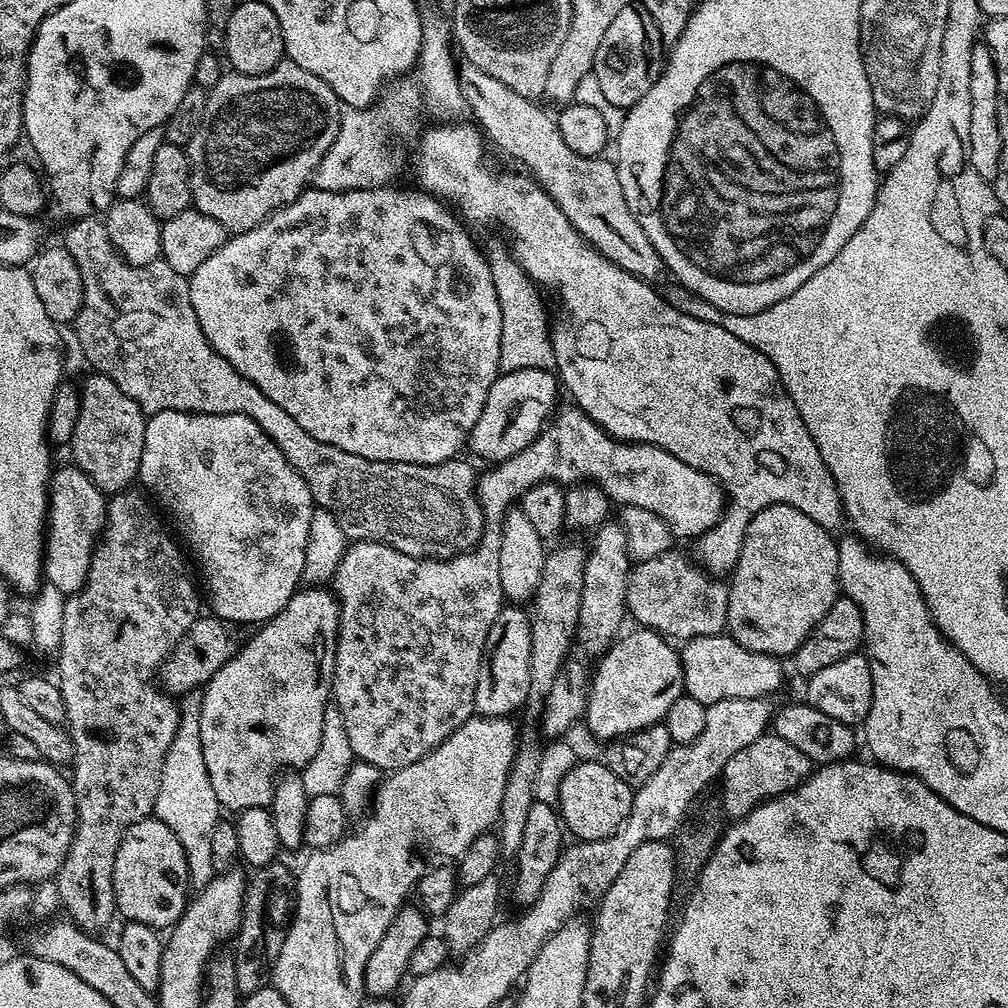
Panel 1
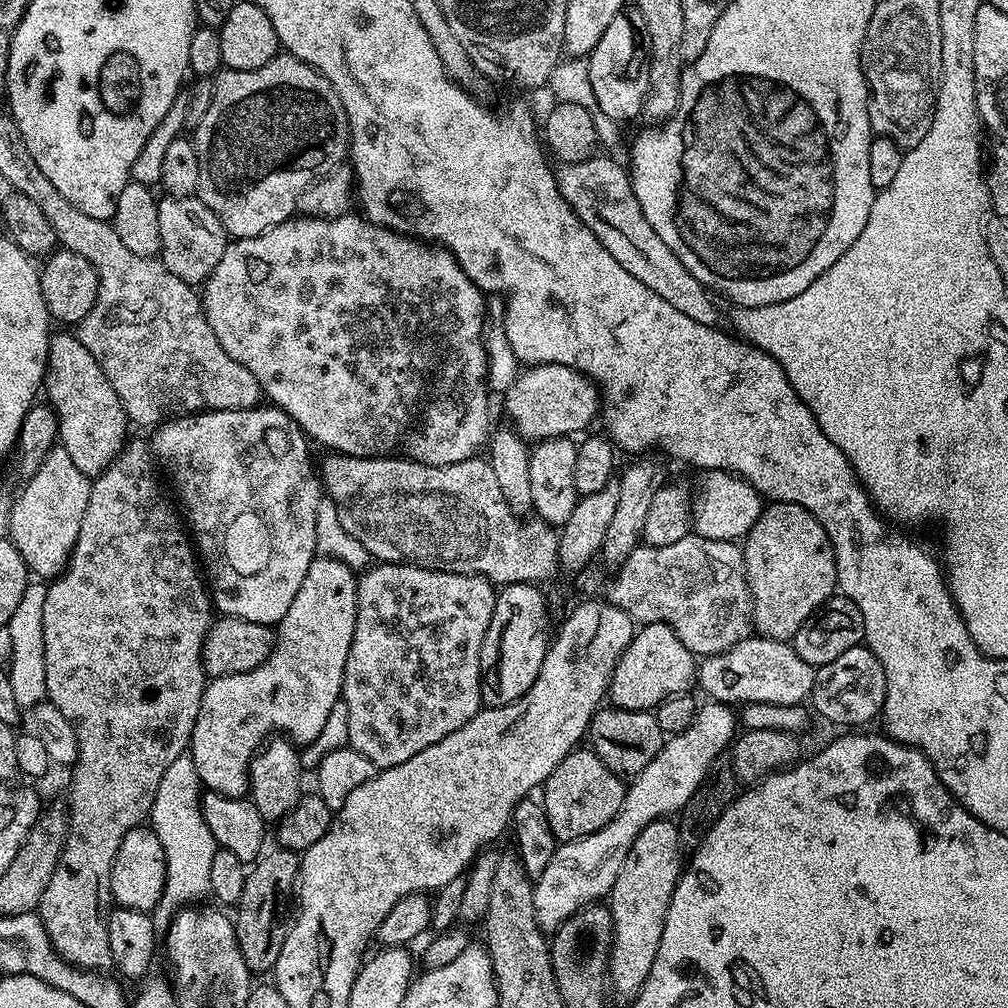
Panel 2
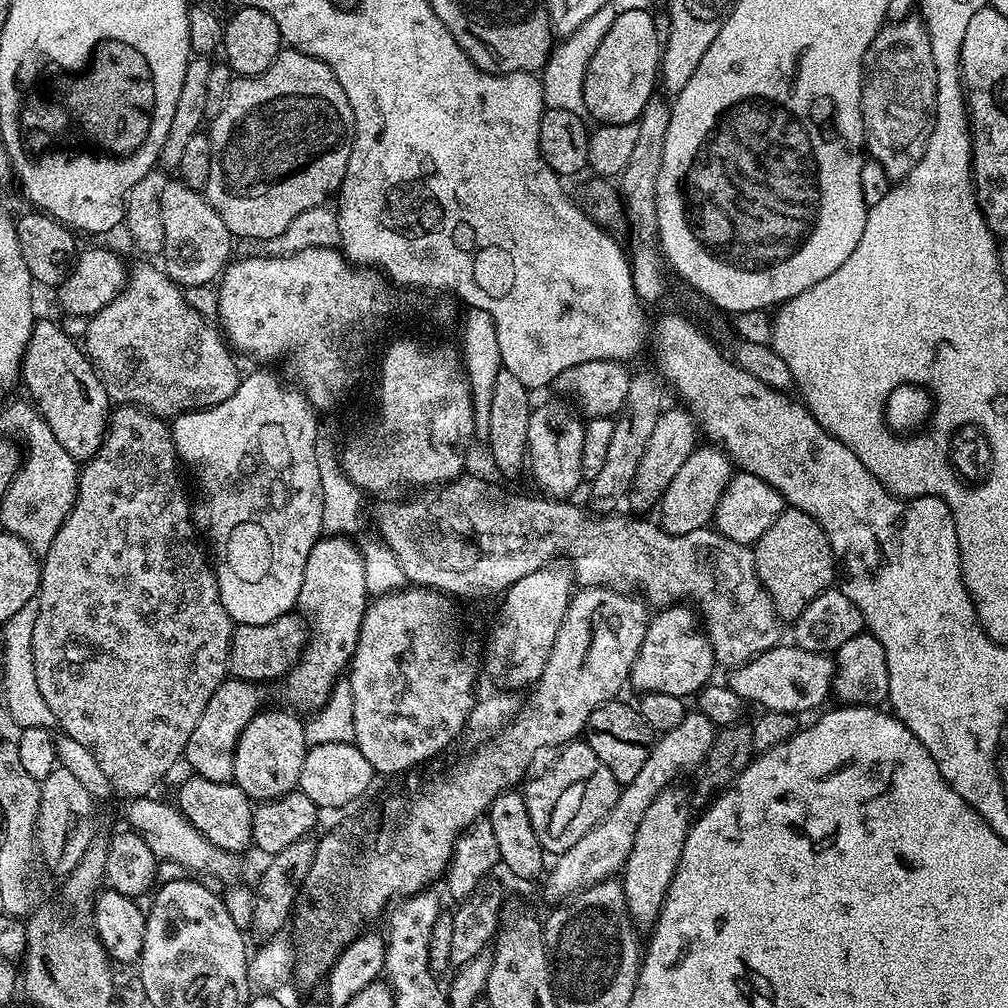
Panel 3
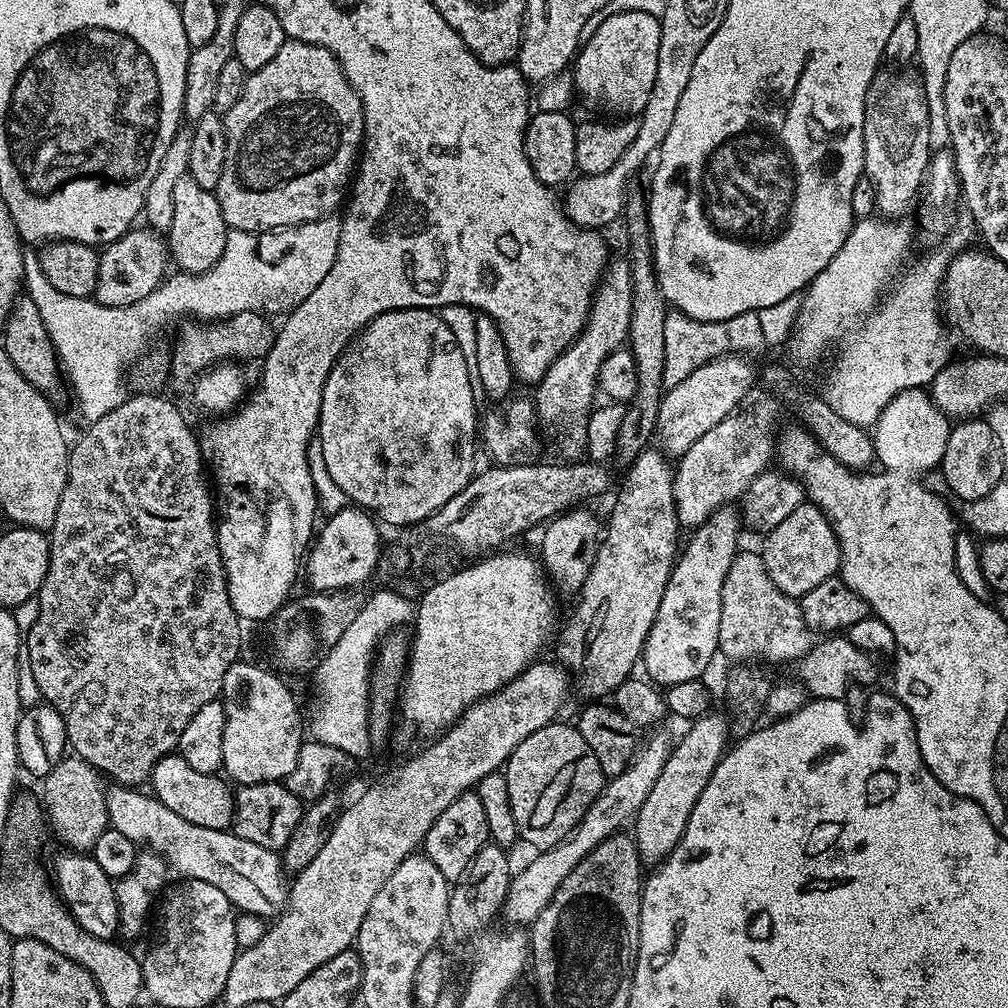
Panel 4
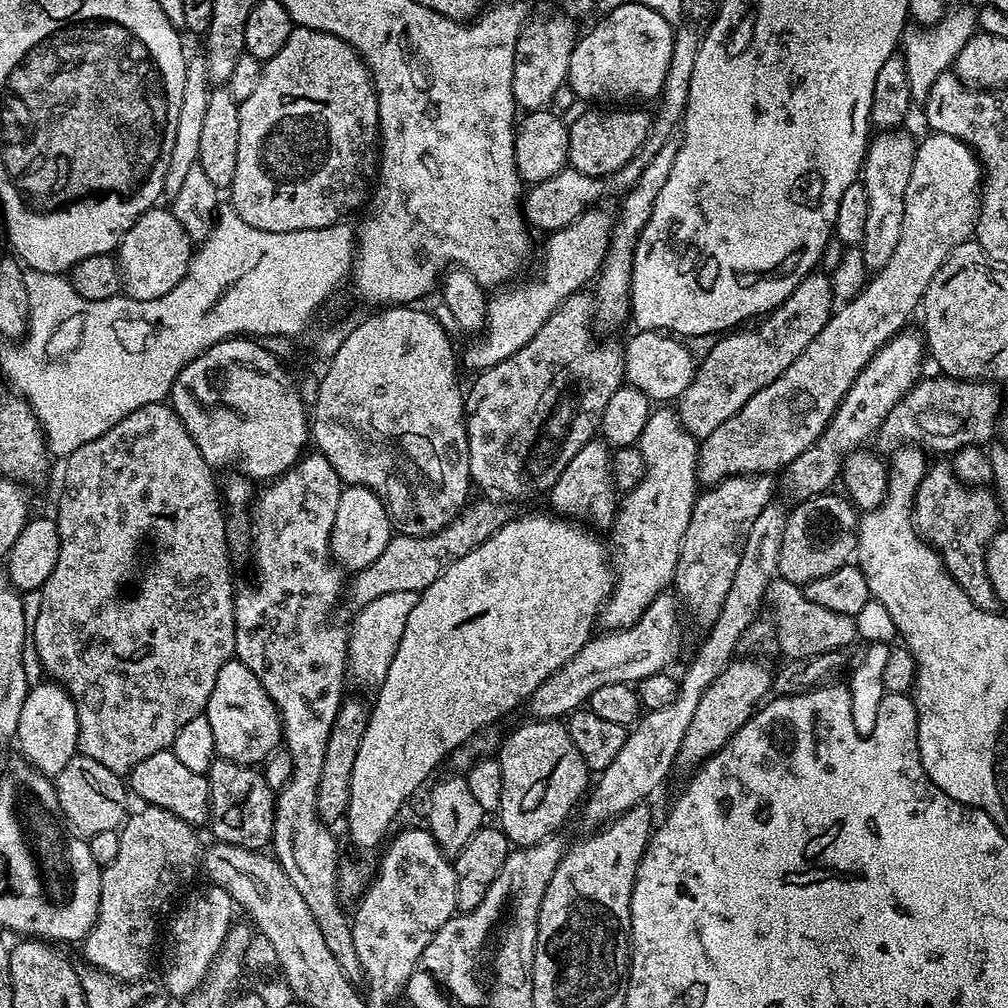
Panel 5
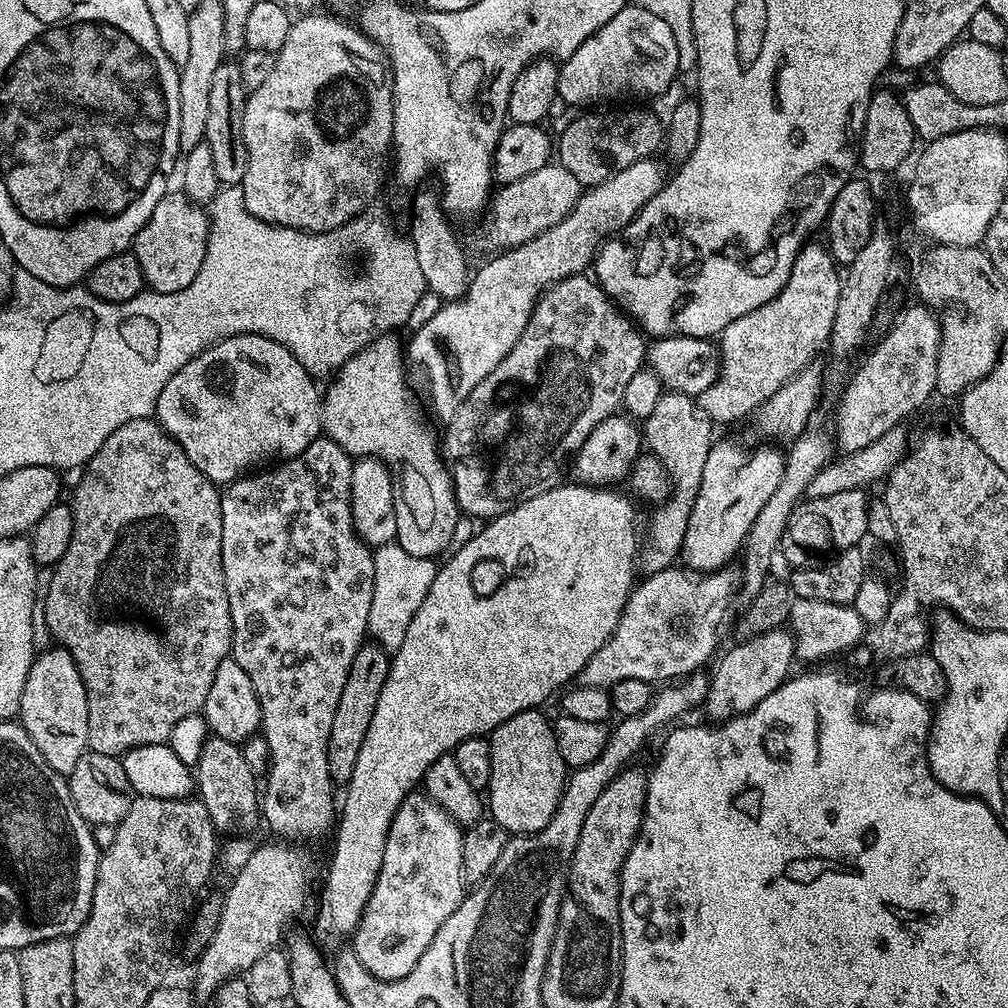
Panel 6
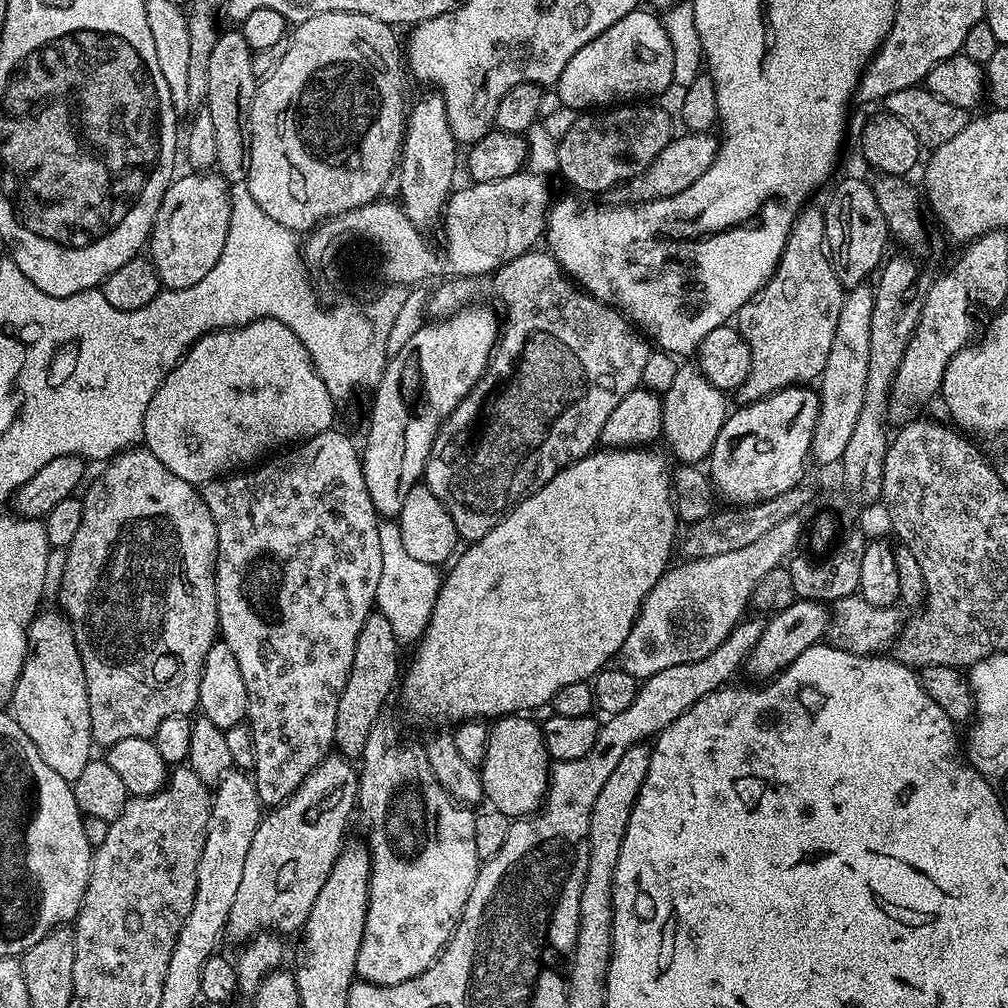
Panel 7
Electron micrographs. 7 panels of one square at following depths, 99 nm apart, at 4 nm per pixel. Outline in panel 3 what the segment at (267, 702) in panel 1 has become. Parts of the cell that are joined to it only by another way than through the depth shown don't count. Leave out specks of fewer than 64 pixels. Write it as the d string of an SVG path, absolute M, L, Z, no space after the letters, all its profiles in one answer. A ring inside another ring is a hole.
M325 535L317 540L314 550L310 550L310 558L306 558L306 574L302 574L298 601L299 611L310 625L310 635L299 660L286 677L287 703L293 709L315 710L327 702L337 680L345 675L358 646L362 618L369 603L366 566L360 549L346 536ZM229 678L218 686L218 690L214 690L210 702L206 702L206 710L202 710L202 718L198 718L198 726L194 726L194 734L190 734L190 742L186 742L183 755L195 775L223 784L232 780L238 738L250 718L254 718L265 703L260 688L261 685L256 682Z

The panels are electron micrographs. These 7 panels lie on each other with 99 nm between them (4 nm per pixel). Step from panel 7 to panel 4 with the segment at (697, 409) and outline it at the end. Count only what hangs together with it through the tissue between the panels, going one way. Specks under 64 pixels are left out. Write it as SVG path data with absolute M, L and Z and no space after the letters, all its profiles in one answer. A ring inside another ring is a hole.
M649 446L625 472L628 473L624 476L624 485L621 486L620 493L619 488L615 493L616 501L612 504L612 513L608 516L608 524L606 520L600 546L596 550L596 561L578 593L581 600L577 602L568 625L559 629L558 639L555 641L555 659L573 677L580 676L580 692L584 696L592 696L588 698L611 697L616 688L635 673L632 672L635 668L637 671L644 654L644 643L656 621L662 594L672 577L672 566L678 555L676 535L682 532L674 506L674 468L669 457Z

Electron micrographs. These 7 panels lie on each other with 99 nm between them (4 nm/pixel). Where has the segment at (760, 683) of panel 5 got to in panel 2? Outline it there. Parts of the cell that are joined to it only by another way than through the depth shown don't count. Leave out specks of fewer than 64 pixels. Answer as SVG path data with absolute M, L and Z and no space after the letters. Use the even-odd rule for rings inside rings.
M671 819L655 820L650 822L634 838L630 850L626 854L626 862L622 862L622 870L618 870L618 878L614 878L614 886L606 900L606 907L612 914L612 942L608 954L608 982L610 996L624 1006L631 1005L637 994L642 990L646 978L650 974L650 966L654 966L654 958L658 954L658 942L662 942L662 930L666 922L666 910L670 898L676 889L676 883L680 880L682 860L680 864L679 827Z

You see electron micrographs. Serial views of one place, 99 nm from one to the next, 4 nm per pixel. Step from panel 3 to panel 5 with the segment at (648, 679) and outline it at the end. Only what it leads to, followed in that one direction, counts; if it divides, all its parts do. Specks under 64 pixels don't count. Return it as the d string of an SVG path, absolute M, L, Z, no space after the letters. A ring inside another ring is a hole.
M768 474L727 476L697 495L690 526L686 526L678 554L674 592L681 605L686 604L696 611L704 626L716 620L722 610L722 602L726 602L726 594L730 594L734 570L738 570L738 558L742 554L746 534L750 534L750 526L754 526L754 518L762 514L767 504L773 503L772 480Z

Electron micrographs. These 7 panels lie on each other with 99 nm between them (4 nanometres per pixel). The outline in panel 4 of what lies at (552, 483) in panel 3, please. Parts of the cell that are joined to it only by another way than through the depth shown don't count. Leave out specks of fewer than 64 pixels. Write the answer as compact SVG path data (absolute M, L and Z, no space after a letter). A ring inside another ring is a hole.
M613 259L604 270L596 289L588 320L572 345L549 366L546 374L535 385L534 407L538 428L545 437L556 443L559 459L576 462L587 453L586 426L594 407L592 399L598 396L598 381L602 362L613 350L627 341L632 314L632 275L627 259Z

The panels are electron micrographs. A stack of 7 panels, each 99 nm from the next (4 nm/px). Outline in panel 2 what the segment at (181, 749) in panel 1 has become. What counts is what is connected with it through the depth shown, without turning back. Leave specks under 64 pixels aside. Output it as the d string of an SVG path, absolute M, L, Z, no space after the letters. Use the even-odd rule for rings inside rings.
M191 755L179 756L166 774L162 774L162 782L158 782L156 797L150 813L150 827L155 832L158 842L162 842L164 861L166 861L166 878L164 893L150 915L157 934L164 934L171 926L176 913L183 908L195 905L199 896L208 896L210 886L210 866L214 866L214 854L217 850L216 839L204 821L200 809L202 785L198 778L198 770L194 770Z

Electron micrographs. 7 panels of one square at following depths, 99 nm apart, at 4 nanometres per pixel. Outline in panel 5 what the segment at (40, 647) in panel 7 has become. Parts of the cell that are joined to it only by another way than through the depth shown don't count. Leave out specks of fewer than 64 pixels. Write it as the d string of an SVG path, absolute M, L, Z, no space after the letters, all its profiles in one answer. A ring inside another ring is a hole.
M41 682L29 687L26 702L22 702L22 718L14 737L20 743L19 755L44 776L54 778L62 774L66 762L78 755L78 714L70 694L59 682Z

